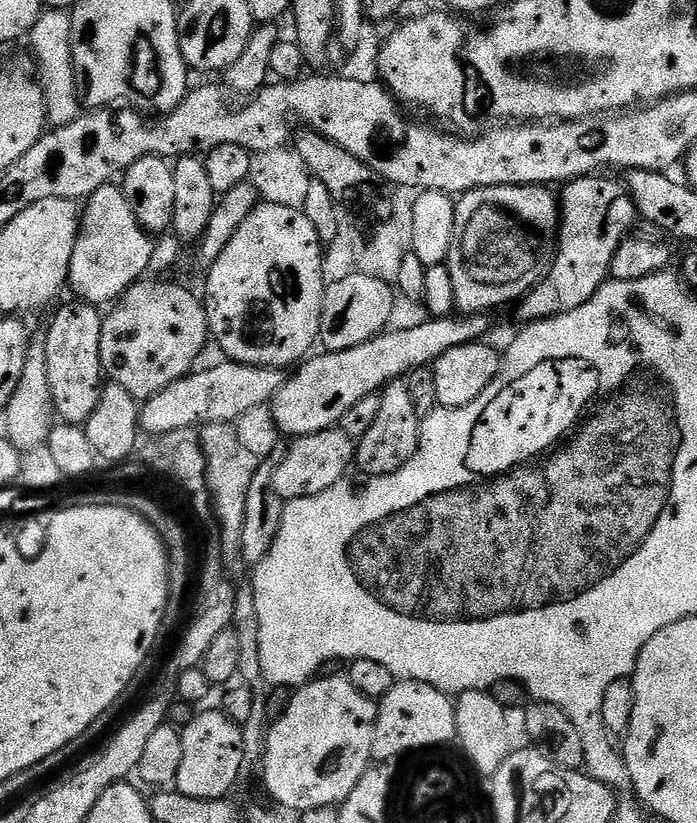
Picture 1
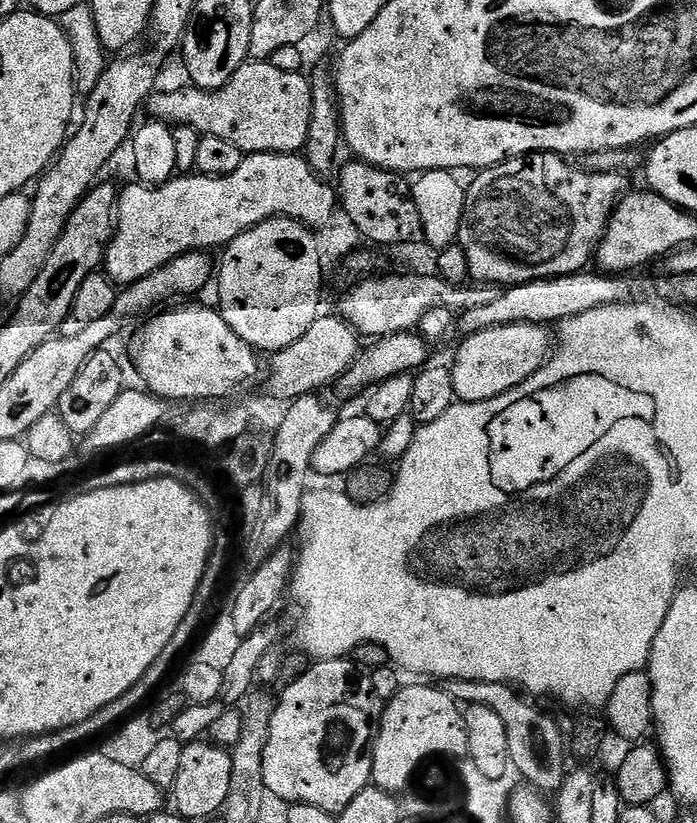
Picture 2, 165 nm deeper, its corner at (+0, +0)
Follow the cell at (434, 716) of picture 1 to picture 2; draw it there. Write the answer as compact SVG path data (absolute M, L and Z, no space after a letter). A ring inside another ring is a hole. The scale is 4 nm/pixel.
M416 682L413 688L401 687L392 700L387 701L380 717L380 731L376 734L372 759L372 784L384 792L403 793L409 784L416 760L420 756L444 748L444 752L463 757L468 751L466 726L461 705L443 687L427 688L427 683Z

